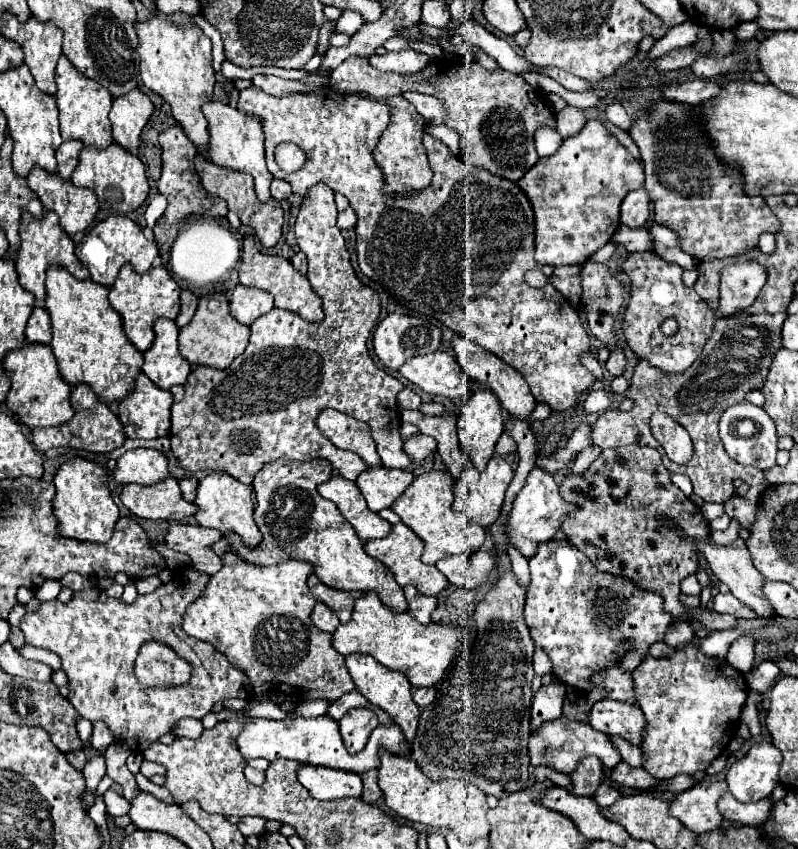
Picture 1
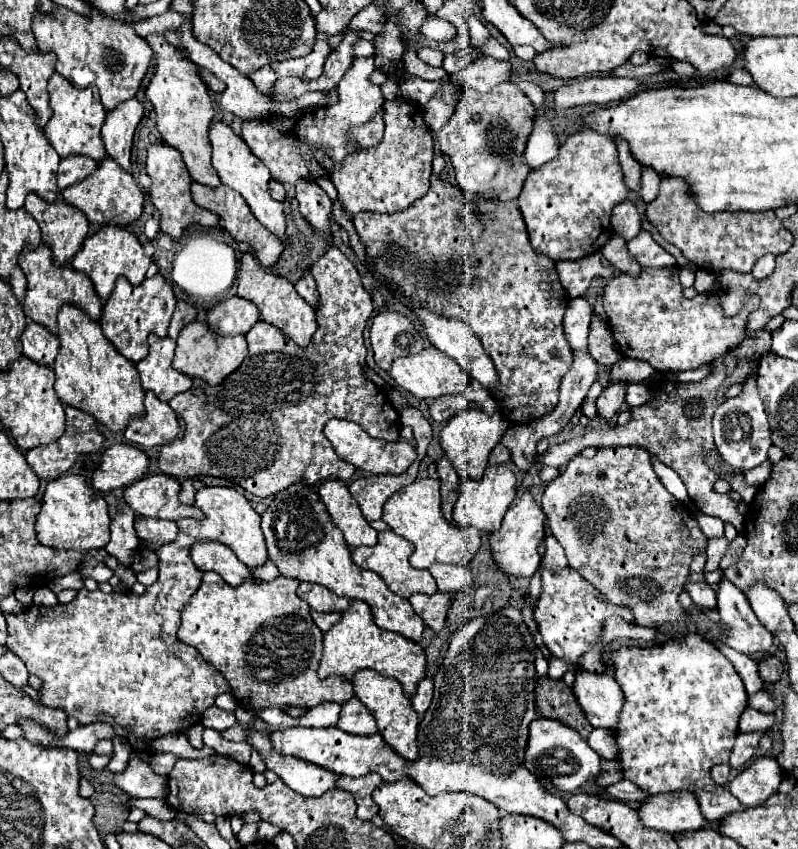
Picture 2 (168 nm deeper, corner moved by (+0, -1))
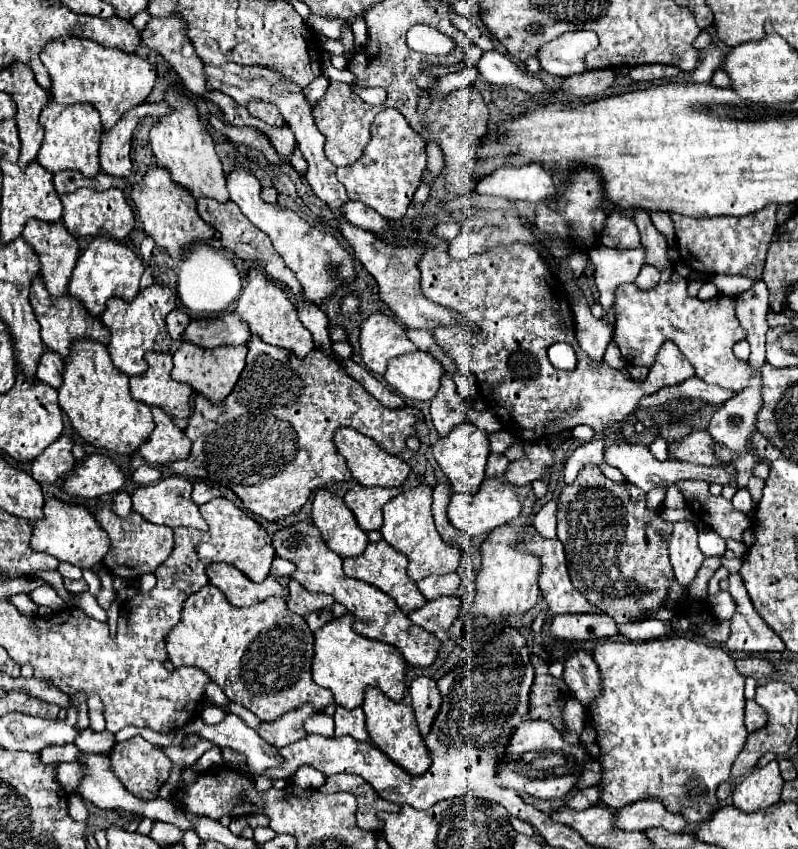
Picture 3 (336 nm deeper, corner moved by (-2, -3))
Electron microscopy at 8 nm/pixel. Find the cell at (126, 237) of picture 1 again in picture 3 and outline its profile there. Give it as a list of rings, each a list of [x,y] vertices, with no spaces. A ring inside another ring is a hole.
[[[94,237],[92,243],[86,247],[86,251],[78,257],[74,273],[70,277],[68,293],[82,299],[88,313],[100,317],[110,297],[132,299],[140,291],[142,273],[144,273],[144,263],[130,247],[110,237]]]

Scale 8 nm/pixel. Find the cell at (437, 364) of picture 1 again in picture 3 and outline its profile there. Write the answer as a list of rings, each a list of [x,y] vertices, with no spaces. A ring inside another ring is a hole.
[[[414,351],[390,359],[384,373],[386,383],[406,399],[430,401],[440,389],[444,367],[430,353]]]

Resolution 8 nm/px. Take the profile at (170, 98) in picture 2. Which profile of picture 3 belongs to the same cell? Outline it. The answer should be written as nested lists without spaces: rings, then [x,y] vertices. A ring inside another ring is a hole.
[[[172,83],[166,89],[162,101],[172,107],[172,113],[160,117],[150,129],[150,145],[156,163],[160,167],[166,167],[172,173],[174,181],[190,189],[194,199],[212,197],[224,203],[228,199],[228,191],[226,191],[222,163],[214,151],[214,141],[208,133],[208,121],[200,115],[194,97],[180,83]]]

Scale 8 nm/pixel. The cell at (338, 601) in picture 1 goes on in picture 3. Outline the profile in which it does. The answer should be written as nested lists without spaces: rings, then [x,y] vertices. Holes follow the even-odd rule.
[[[290,581],[288,591],[290,591],[290,595],[288,595],[288,609],[298,613],[298,615],[310,615],[314,611],[320,611],[320,609],[330,607],[330,605],[336,603],[336,599],[332,595],[310,593],[302,585],[298,585],[296,581]]]

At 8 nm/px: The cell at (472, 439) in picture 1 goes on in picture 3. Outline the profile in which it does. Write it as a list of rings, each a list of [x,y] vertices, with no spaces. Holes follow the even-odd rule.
[[[464,421],[460,425],[456,425],[446,437],[440,437],[438,443],[432,447],[432,453],[434,453],[440,469],[448,477],[454,491],[458,491],[458,493],[476,493],[480,489],[480,483],[486,477],[486,473],[484,473],[486,459],[490,455],[490,441],[488,441],[486,431],[478,429],[470,421]]]

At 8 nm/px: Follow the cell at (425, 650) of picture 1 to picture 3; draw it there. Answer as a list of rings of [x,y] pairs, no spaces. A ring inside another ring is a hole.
[[[346,613],[344,617],[338,617],[330,623],[326,623],[322,629],[314,633],[314,661],[312,661],[312,679],[316,685],[326,687],[332,691],[336,705],[342,705],[346,709],[354,709],[362,705],[362,695],[368,685],[378,687],[384,691],[392,701],[402,701],[408,685],[406,685],[406,659],[402,653],[388,643],[360,637],[354,633],[354,617],[352,613]]]

